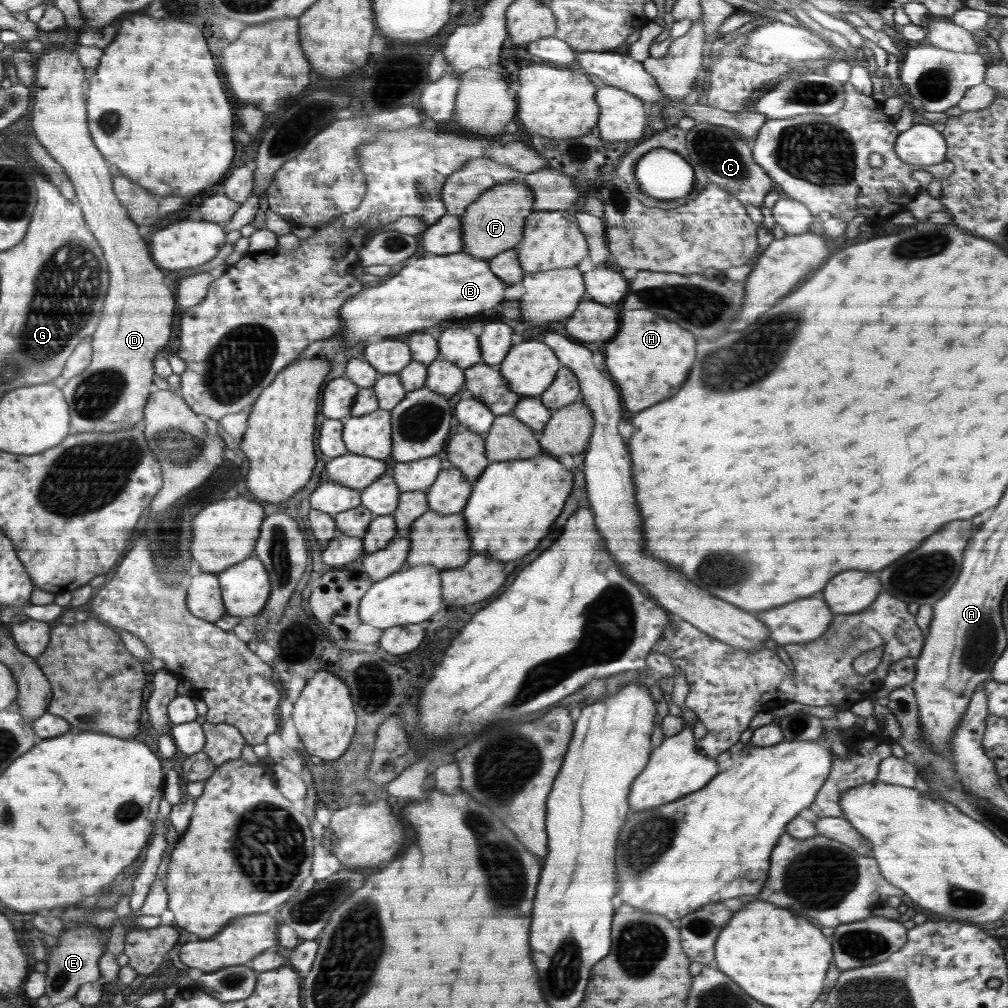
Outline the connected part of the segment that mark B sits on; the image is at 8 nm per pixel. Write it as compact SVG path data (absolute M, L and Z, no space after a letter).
M465 252L452 254L429 254L426 258L412 260L406 264L398 274L394 274L390 280L384 280L384 284L376 284L370 288L364 288L360 294L356 293L352 300L342 306L342 317L346 328L341 336L343 341L340 345L356 346L357 344L368 345L378 340L398 338L402 334L411 334L424 331L431 326L439 325L446 318L462 318L476 312L482 312L486 308L496 306L504 300L505 282L498 280L492 270L488 268L489 262L477 257L465 254Z

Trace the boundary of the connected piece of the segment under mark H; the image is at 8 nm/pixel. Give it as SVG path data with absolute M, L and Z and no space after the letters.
M628 310L616 338L606 346L606 370L618 384L624 406L640 412L674 396L694 364L694 346L694 336L674 322L656 318L652 310Z

